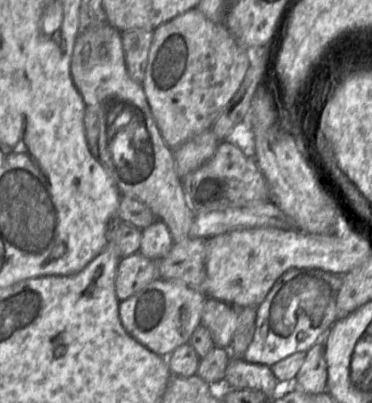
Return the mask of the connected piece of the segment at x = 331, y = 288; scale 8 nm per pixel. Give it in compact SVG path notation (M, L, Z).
M290 269L281 275L257 307L256 327L244 360L269 367L322 341L337 321L336 300L342 275L321 269Z

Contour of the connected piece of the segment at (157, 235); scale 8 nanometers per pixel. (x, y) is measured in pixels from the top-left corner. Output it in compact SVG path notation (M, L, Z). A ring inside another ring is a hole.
M157 219L142 230L139 253L152 260L160 260L171 250L174 242L167 225Z

